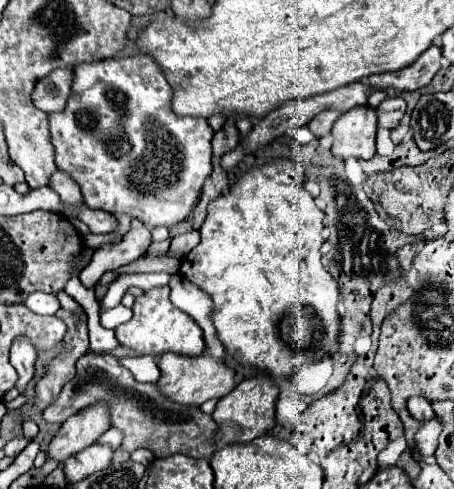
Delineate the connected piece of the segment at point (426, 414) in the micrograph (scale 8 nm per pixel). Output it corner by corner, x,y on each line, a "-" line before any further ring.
415,396
415,398
409,398
407,400
407,410
409,414
415,418
415,420
431,420
433,418
433,408
431,404
421,398
421,396

